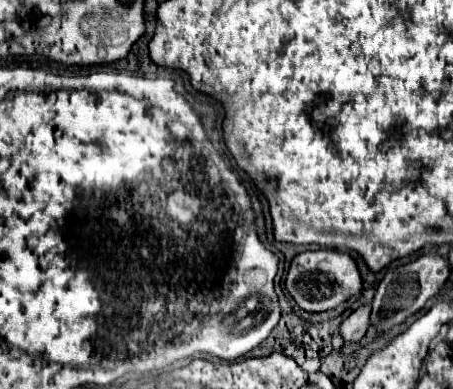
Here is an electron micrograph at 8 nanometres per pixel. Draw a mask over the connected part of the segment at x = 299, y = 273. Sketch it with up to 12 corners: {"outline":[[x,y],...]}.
{"outline":[[335,249],[293,257],[285,289],[307,313],[361,291],[351,255]]}

